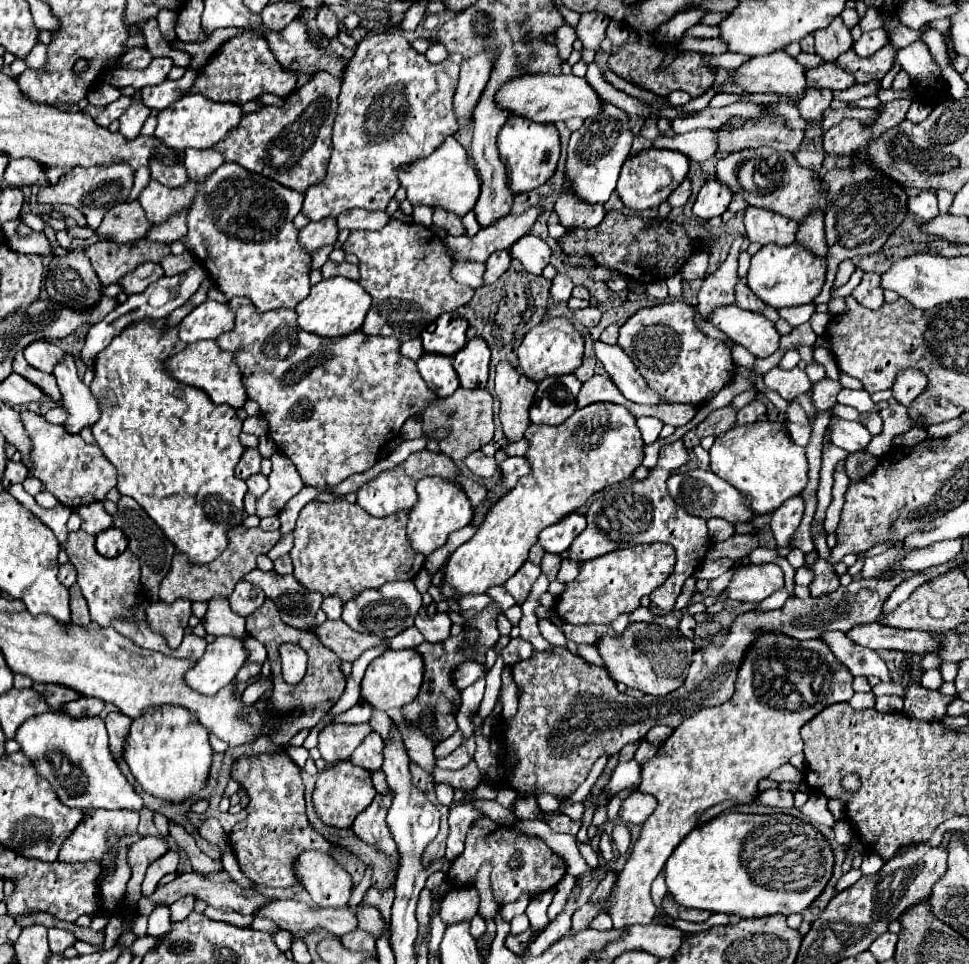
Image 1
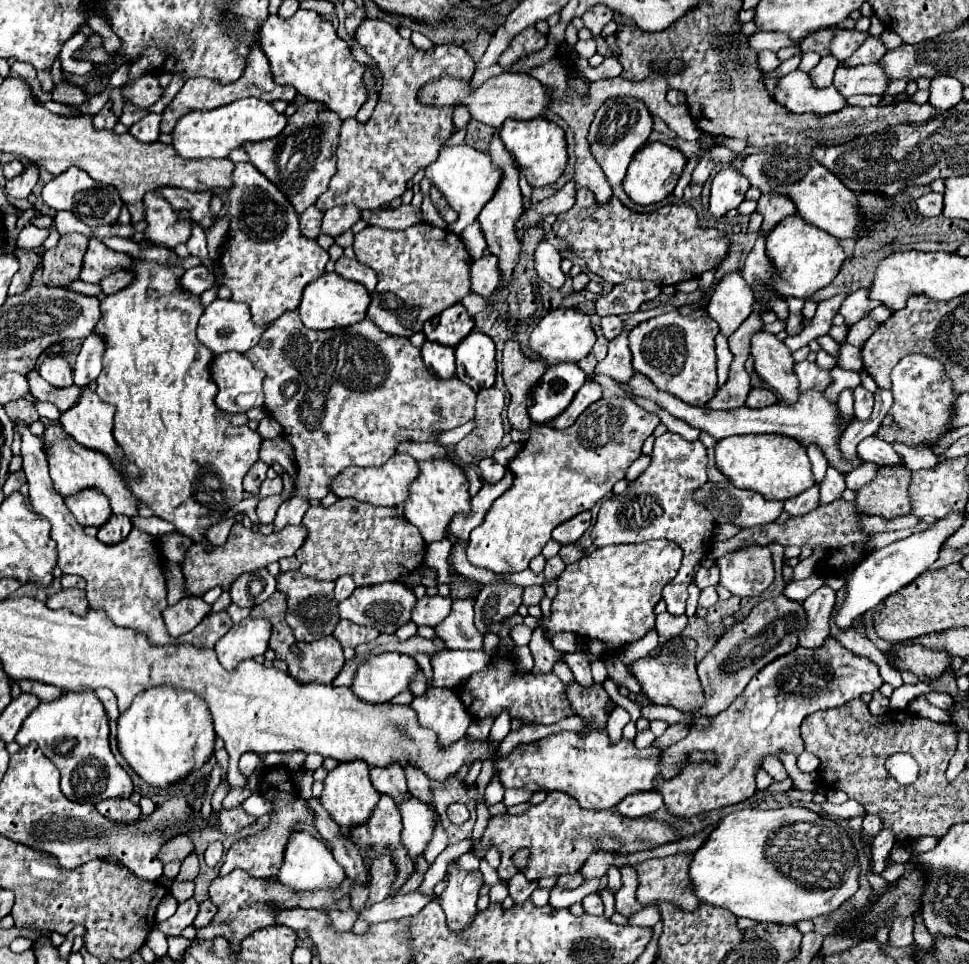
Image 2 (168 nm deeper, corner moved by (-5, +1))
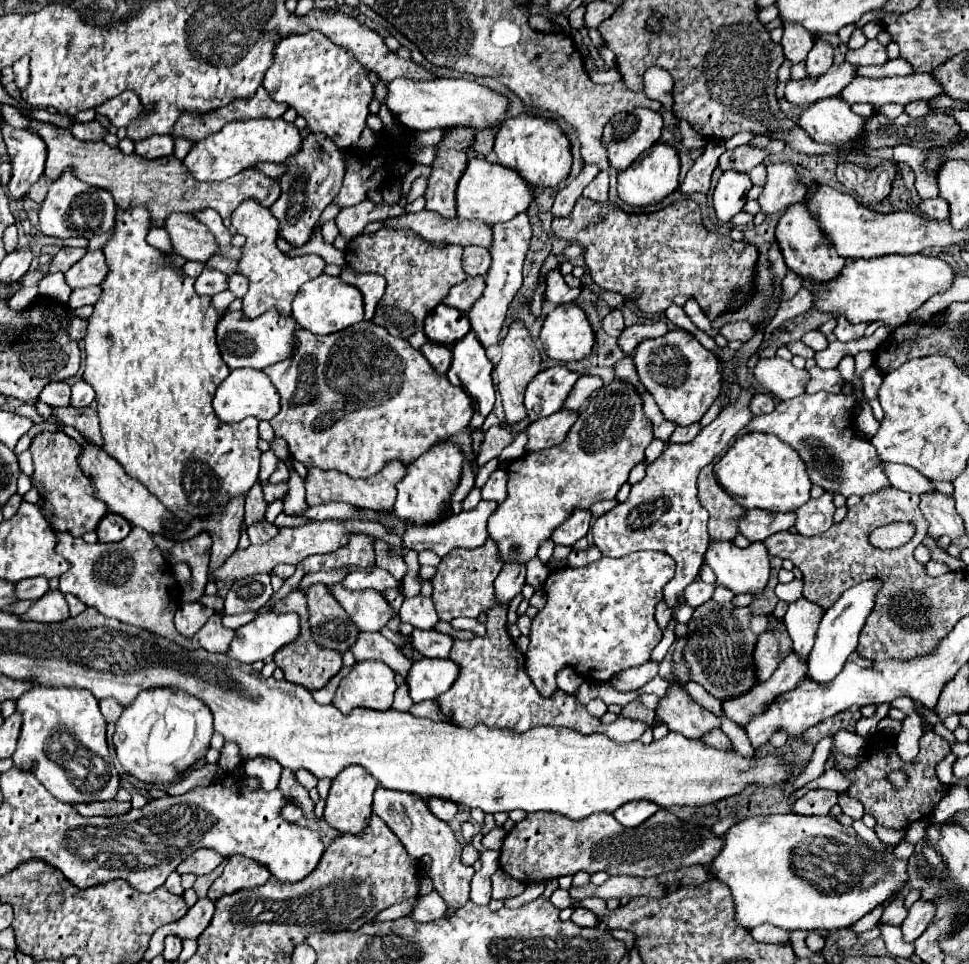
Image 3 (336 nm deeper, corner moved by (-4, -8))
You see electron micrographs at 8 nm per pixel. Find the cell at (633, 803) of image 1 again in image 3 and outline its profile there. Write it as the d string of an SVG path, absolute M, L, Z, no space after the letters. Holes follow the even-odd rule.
M635 800L635 802L627 802L623 806L619 806L613 816L617 818L617 822L621 822L625 828L635 828L641 822L645 822L649 816L653 816L659 810L659 806L655 806L653 802L647 800Z

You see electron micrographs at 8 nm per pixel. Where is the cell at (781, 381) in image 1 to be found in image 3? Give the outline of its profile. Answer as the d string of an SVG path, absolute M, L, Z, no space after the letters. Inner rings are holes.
M819 366L811 368L809 370L811 374L811 380L807 384L807 394L815 394L819 390L825 390L825 392L841 392L845 380L841 378L839 370L823 370Z

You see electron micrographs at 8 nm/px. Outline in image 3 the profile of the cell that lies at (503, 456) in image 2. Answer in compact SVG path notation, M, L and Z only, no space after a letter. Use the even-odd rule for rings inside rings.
M491 460L491 462L487 462L485 466L481 466L481 468L477 470L477 476L475 476L475 488L481 488L481 486L487 482L489 474L491 474L495 468L497 468L497 460Z

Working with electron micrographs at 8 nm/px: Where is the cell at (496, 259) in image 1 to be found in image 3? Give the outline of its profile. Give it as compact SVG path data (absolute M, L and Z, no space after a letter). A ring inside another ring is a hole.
M467 276L461 284L453 286L447 294L447 298L443 300L443 304L447 306L455 306L457 310L467 312L473 302L483 294L483 286L485 286L485 278L483 276Z

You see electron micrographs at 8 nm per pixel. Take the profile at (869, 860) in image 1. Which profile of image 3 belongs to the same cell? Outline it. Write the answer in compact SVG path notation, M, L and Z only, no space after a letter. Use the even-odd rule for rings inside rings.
M905 892L895 902L891 902L891 906L885 906L885 912L883 912L879 924L893 924L893 926L903 924L903 920L907 918L907 908L903 906L903 898L905 898Z

